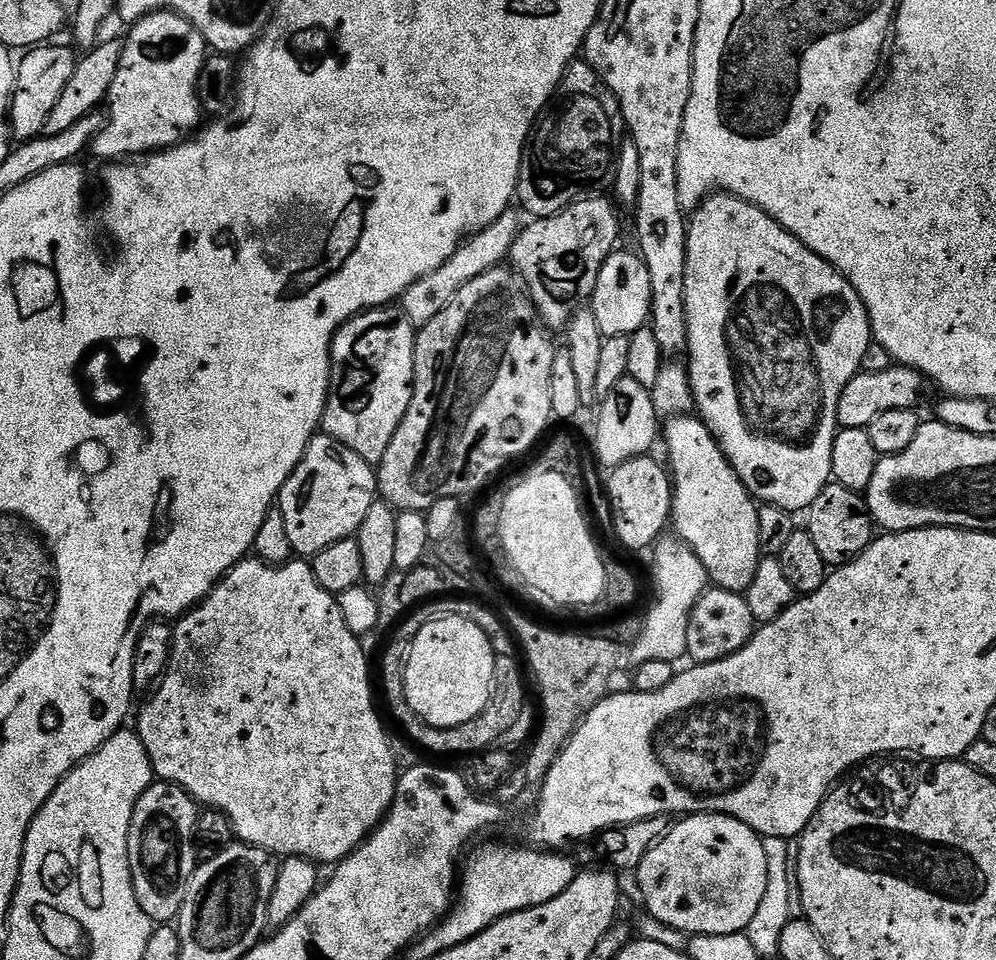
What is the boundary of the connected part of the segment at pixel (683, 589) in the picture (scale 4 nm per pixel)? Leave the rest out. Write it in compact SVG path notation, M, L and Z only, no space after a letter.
M665 534L656 541L651 549L652 555L652 584L656 587L656 601L648 608L648 613L643 613L644 629L642 634L631 645L633 661L636 664L642 662L654 662L655 660L679 661L679 656L683 657L687 653L686 646L686 630L690 626L689 614L694 610L694 606L698 602L698 598L703 592L707 592L710 587L708 571L706 566L702 566L702 562L694 554L694 550L689 548L683 540L672 534Z

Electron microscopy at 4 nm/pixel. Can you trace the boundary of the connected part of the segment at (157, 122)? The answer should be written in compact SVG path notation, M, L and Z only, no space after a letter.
M151 12L131 25L127 32L128 37L122 40L124 49L118 62L118 74L108 91L108 117L103 117L100 130L90 145L90 151L99 156L124 156L125 153L147 156L173 148L189 134L195 133L201 123L202 109L197 88L205 74L206 45L202 34L198 34L195 26L176 12Z

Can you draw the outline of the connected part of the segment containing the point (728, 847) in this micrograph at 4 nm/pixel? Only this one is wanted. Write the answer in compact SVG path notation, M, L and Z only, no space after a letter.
M705 812L703 814L688 814L683 817L681 824L673 823L662 839L644 855L638 869L640 876L640 892L644 895L644 904L647 915L666 922L666 926L674 926L678 930L689 933L692 936L717 936L718 934L734 934L744 932L750 926L750 920L758 911L762 903L762 896L767 890L767 866L766 855L763 849L762 837L750 826L742 821L735 820L733 816L719 816L717 812Z

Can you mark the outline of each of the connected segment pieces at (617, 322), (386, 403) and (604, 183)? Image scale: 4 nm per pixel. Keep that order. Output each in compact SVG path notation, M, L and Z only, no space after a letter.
M613 251L608 256L598 274L598 282L590 297L590 307L597 319L598 328L605 336L632 336L651 317L652 295L650 294L650 276L644 261L637 253Z
M385 306L382 308L369 308L368 311L360 313L359 316L352 317L347 324L342 325L337 330L336 337L332 340L332 376L328 380L328 401L324 407L322 432L325 436L335 438L342 446L354 450L354 454L358 454L358 458L362 458L365 462L373 466L378 466L382 462L382 458L386 454L386 446L390 446L390 438L394 438L394 430L398 430L398 426L402 422L402 418L406 418L406 410L410 406L412 384L416 381L416 375L414 374L416 333L417 329L412 326L404 311L401 311L396 306Z
M573 62L564 73L563 80L556 87L556 93L548 101L544 111L536 117L536 123L532 125L532 133L524 144L516 195L518 204L529 212L529 217L558 216L562 209L577 204L579 200L587 200L589 196L607 193L607 188L609 191L613 187L618 155L615 123L617 124L614 119L613 101L610 99L608 89L600 81L598 73L587 62Z

